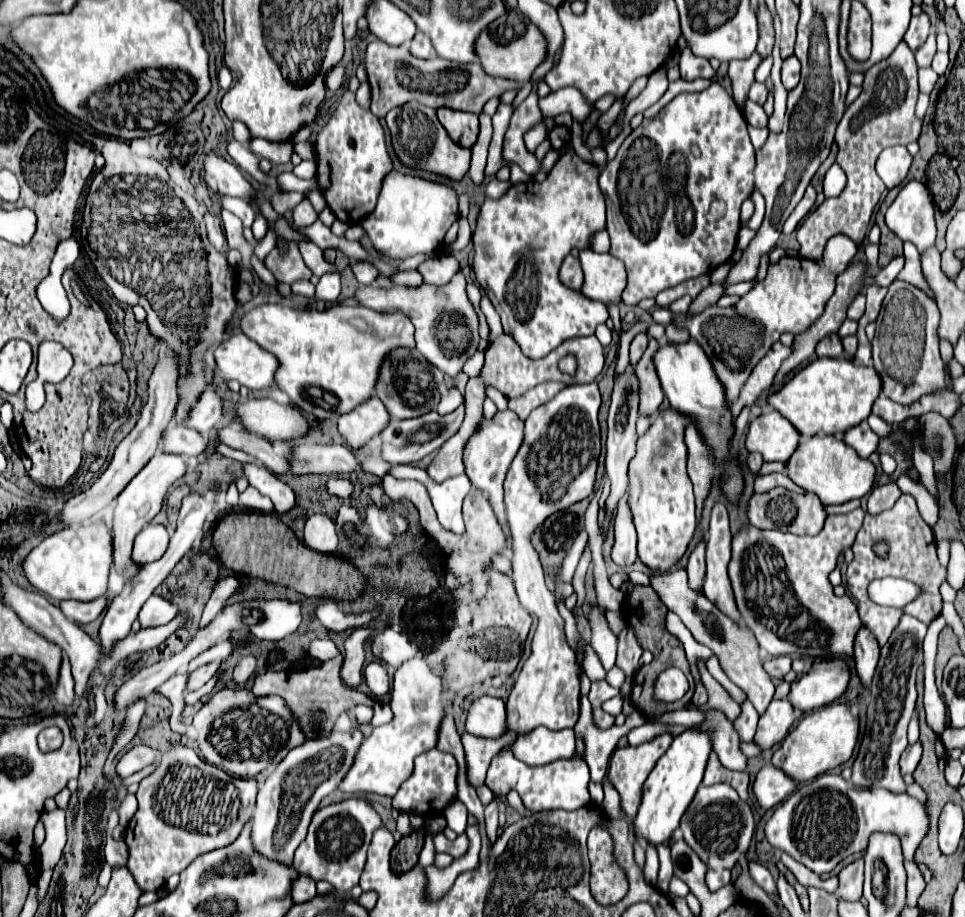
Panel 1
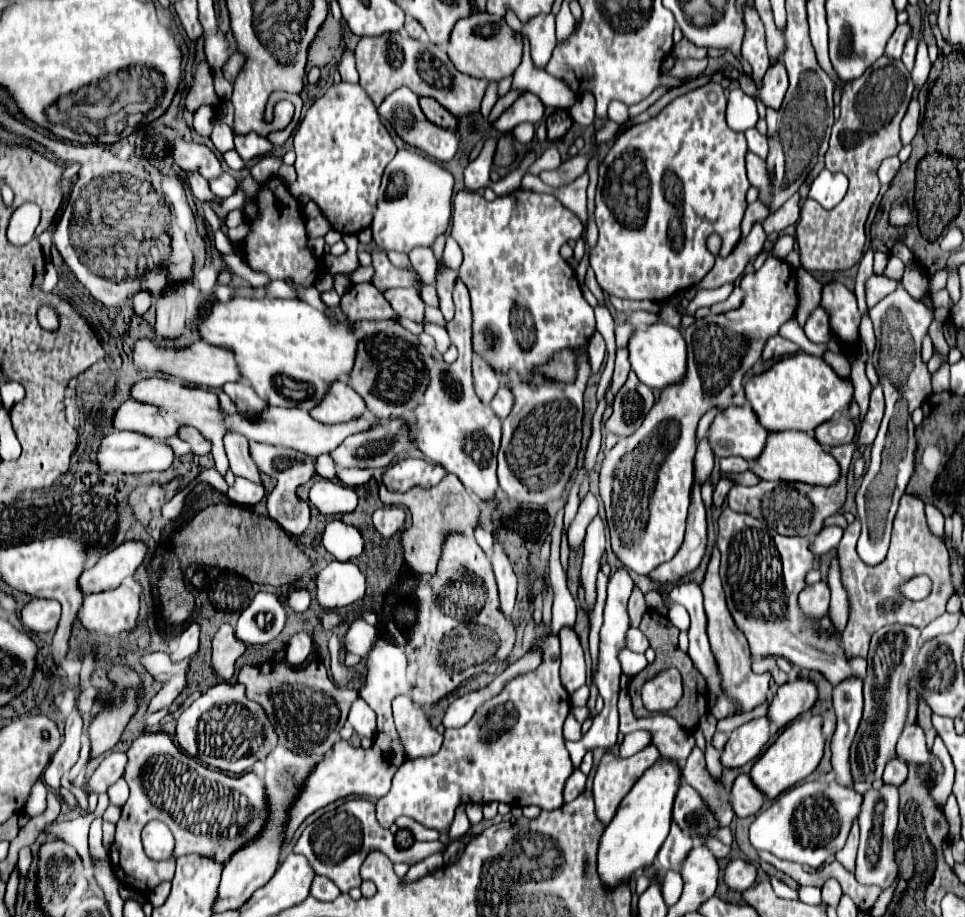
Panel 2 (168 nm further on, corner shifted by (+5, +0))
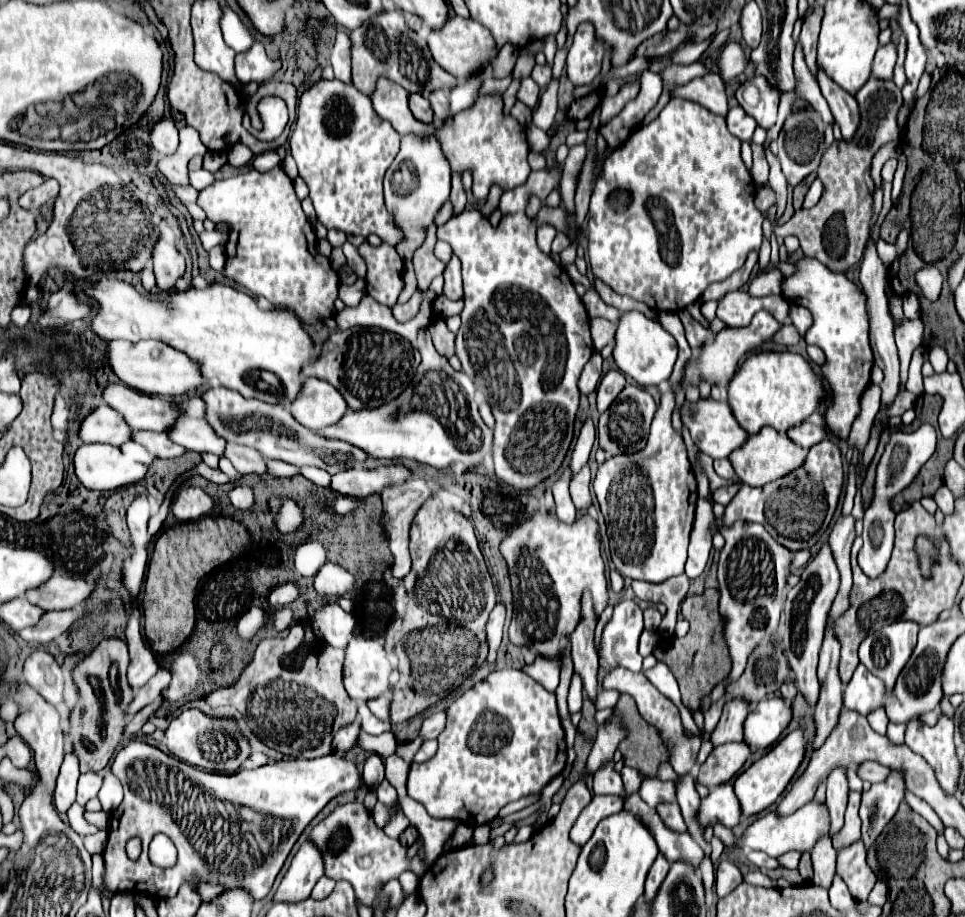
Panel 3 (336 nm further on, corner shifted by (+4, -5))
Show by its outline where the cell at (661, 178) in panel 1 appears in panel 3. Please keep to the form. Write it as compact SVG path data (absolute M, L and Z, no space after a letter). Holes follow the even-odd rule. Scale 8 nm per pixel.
M671 98L669 104L661 110L661 114L651 124L635 130L623 146L613 150L613 154L605 160L603 170L595 182L591 208L589 208L589 222L587 222L587 240L589 240L587 254L589 254L593 276L605 282L607 286L611 286L617 294L631 296L639 302L645 302L655 312L663 312L663 310L679 312L685 306L697 302L709 284L725 280L735 270L739 270L751 250L759 250L761 238L763 238L763 232L761 232L763 214L753 206L753 196L755 196L755 182L751 182L751 174L741 160L741 140L729 134L725 126L725 118L719 114L713 114L711 110L707 110L697 102L691 102L685 98Z

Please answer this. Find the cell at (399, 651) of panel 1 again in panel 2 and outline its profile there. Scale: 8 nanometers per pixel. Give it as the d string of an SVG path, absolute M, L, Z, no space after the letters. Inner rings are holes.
M354 617L350 621L350 627L344 635L344 649L350 653L356 653L360 657L364 657L364 653L368 649L372 649L372 645L378 639L378 631L374 625L368 625L366 621L362 621L360 617Z

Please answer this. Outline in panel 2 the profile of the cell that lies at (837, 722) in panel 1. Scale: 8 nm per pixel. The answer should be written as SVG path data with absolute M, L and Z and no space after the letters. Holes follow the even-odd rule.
M800 717L794 719L790 725L784 727L784 731L778 735L778 739L760 755L760 759L750 769L750 779L754 781L756 789L770 801L776 799L782 791L796 785L804 777L808 777L820 763L824 755L824 735L820 727L820 717Z

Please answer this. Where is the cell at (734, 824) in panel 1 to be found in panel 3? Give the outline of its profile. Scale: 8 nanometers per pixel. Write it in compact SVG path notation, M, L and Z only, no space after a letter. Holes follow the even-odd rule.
M645 778L643 786L639 790L639 796L651 806L659 806L663 802L675 802L677 800L677 790L675 790L675 782L673 780L657 780L657 778Z

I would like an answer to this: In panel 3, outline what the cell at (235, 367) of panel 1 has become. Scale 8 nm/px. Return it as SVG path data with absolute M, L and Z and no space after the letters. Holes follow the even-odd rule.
M111 340L107 342L107 360L113 372L131 388L155 394L155 396L181 396L191 390L199 390L205 386L205 376L201 372L199 362L187 358L185 352L173 350L171 346L159 340L141 340L137 344L127 340Z

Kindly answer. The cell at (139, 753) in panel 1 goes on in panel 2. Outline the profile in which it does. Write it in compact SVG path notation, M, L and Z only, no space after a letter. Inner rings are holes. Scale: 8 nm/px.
M118 751L118 753L110 753L94 771L94 775L86 781L86 793L92 795L100 795L108 789L108 785L112 785L114 781L118 781L124 775L124 767L126 767L126 753Z

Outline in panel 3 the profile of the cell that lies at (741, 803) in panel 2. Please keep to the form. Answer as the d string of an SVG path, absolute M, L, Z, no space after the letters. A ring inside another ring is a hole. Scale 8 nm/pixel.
M733 784L717 786L709 792L709 796L705 800L701 800L699 820L701 820L703 828L707 824L715 824L715 822L719 822L727 828L733 828L739 824L741 808L739 808L739 800L733 792Z

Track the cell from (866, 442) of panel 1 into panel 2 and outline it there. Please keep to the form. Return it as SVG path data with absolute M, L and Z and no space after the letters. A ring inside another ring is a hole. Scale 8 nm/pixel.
M838 413L838 417L832 417L830 421L818 425L814 429L814 437L820 441L820 445L842 445L852 443L856 437L856 425L852 423L848 413Z

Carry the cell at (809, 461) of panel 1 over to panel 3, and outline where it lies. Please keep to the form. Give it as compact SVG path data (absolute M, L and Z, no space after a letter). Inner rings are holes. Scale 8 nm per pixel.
M765 426L759 434L753 434L747 442L747 446L743 446L743 450L735 450L735 454L731 454L731 464L737 472L737 476L749 484L749 486L765 486L773 480L779 480L787 474L791 474L793 470L797 470L799 466L803 466L807 458L807 450L797 446L787 434L777 432L771 426Z

